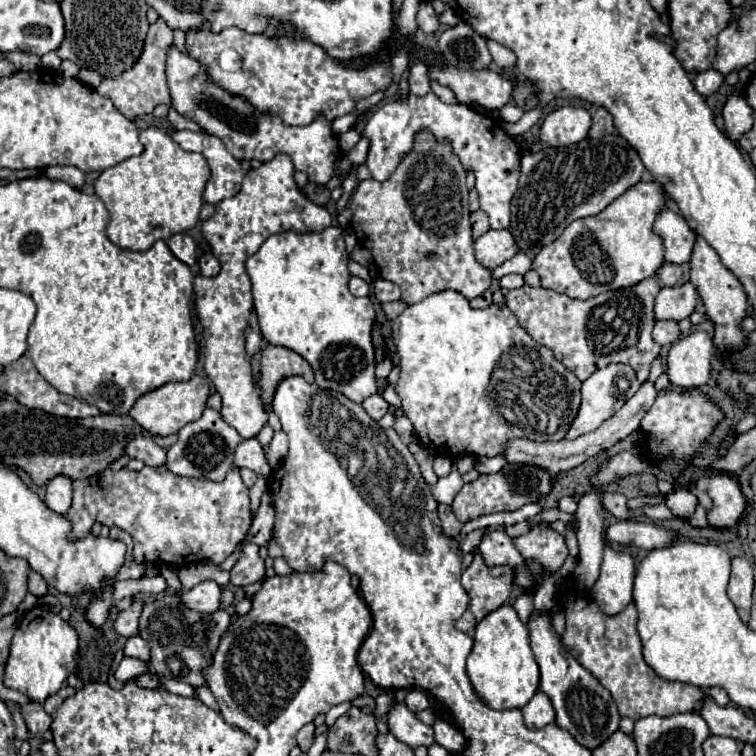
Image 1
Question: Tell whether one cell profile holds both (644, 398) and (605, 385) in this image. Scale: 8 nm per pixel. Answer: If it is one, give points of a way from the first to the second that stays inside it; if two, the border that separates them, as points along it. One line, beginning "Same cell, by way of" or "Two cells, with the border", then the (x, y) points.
Two cells, with the border (565, 439), (575, 440), (584, 434), (589, 434), (600, 428), (608, 418), (616, 414), (636, 394), (641, 385)

